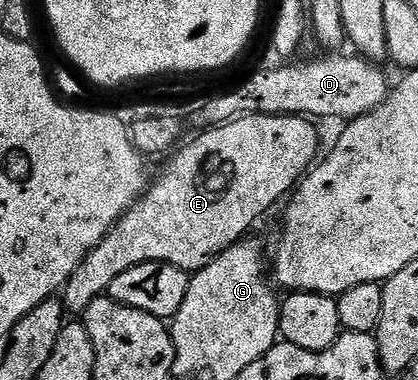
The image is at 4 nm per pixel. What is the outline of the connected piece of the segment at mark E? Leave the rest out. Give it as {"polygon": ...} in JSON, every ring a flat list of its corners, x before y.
{"polygon":[[242,115,232,119,229,123,223,123,220,127,210,127,201,130,199,132,200,136,198,136,193,143,185,142,183,146,167,160,169,163,165,165,164,172,162,172,157,179,155,176,154,182,145,190,144,194,136,200,135,205,113,225,110,229,110,233,106,233,106,237,89,253,89,255,87,255,87,257,85,257,82,261,82,265,78,265,78,269,72,274,70,281,62,288,62,302,65,312,72,314,73,311,73,313,76,314,73,316,83,316,84,311,90,309,90,301,101,298,101,296,107,292,108,286,114,281,114,277,122,277,122,273,126,273,126,269,137,267,143,263,169,263,175,267,181,267,183,271,195,273,201,271,212,259,218,258,226,248,233,247,236,243,240,242,241,239,245,238,245,236,251,232,248,230,250,230,280,198,283,200,285,196,299,184,300,180,308,174,313,164,317,162,321,151,320,135,316,132,315,126,317,127,317,124,313,122,311,118,298,115]]}

